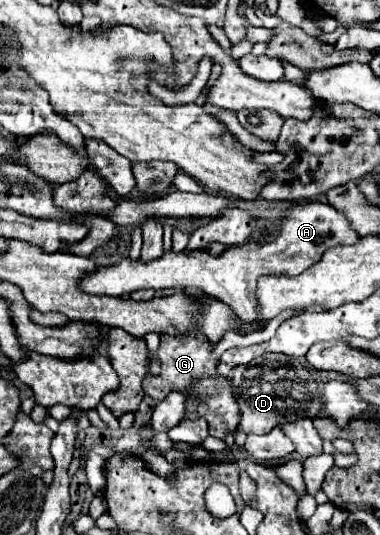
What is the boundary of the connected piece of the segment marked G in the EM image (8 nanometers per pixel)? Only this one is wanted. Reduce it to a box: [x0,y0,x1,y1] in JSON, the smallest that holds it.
[142,334,240,438]

